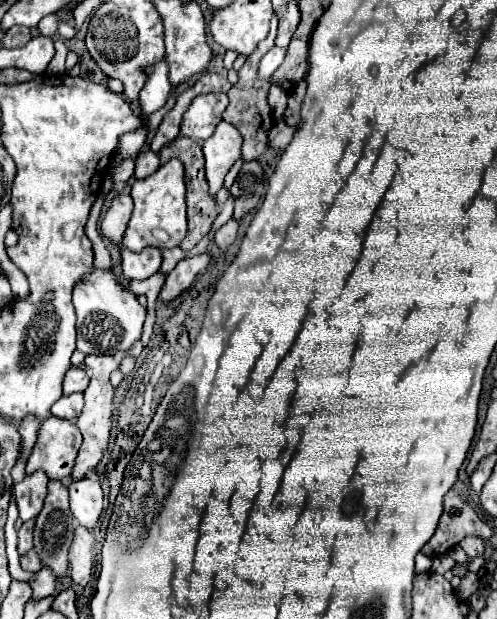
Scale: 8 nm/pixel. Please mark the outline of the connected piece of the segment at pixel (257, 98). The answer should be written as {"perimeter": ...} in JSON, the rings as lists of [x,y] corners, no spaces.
{"perimeter":[[[277,16],[271,20],[271,32],[269,36],[257,46],[257,52],[253,52],[253,56],[247,58],[245,66],[239,70],[239,82],[229,90],[229,106],[223,112],[223,120],[233,124],[241,136],[243,136],[243,160],[257,160],[267,148],[269,148],[269,130],[273,126],[273,114],[271,114],[271,106],[267,102],[267,94],[269,94],[269,86],[271,82],[265,78],[257,76],[257,68],[261,58],[275,46],[275,38],[277,38]]]}

